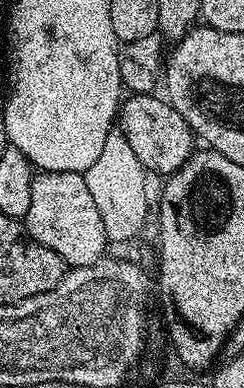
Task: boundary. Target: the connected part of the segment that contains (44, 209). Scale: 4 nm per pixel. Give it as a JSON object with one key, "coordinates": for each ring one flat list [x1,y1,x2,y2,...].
{"coordinates":[[38,172,31,183,31,207,27,207,23,224,30,237,43,243,43,247,51,247,69,267,101,260,107,253,105,245,110,244,103,227,103,215,99,215,99,207,95,207,95,199,91,191,87,191,84,173]]}

